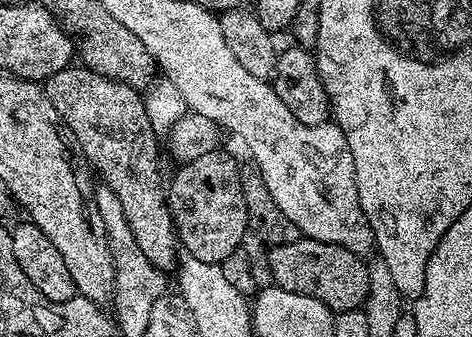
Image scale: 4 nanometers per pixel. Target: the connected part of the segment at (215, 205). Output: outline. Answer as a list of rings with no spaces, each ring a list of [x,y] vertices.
[[[223,151],[205,153],[196,159],[185,162],[182,169],[168,185],[168,204],[174,220],[174,232],[178,234],[181,248],[196,259],[204,259],[204,263],[221,265],[234,253],[239,252],[242,240],[248,236],[248,211],[245,207],[244,194],[241,191],[239,162],[234,162]]]

